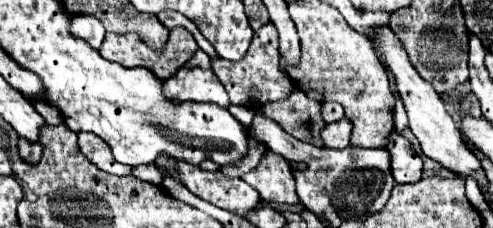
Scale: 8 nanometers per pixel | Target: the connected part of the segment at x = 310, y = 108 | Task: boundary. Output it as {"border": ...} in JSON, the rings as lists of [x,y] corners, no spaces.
{"border":[[[294,87],[286,101],[270,101],[270,105],[262,105],[258,113],[282,125],[282,129],[286,129],[286,133],[292,137],[316,147],[324,147],[320,131],[326,123],[320,115],[320,107],[322,103],[306,97],[304,91]]]}

